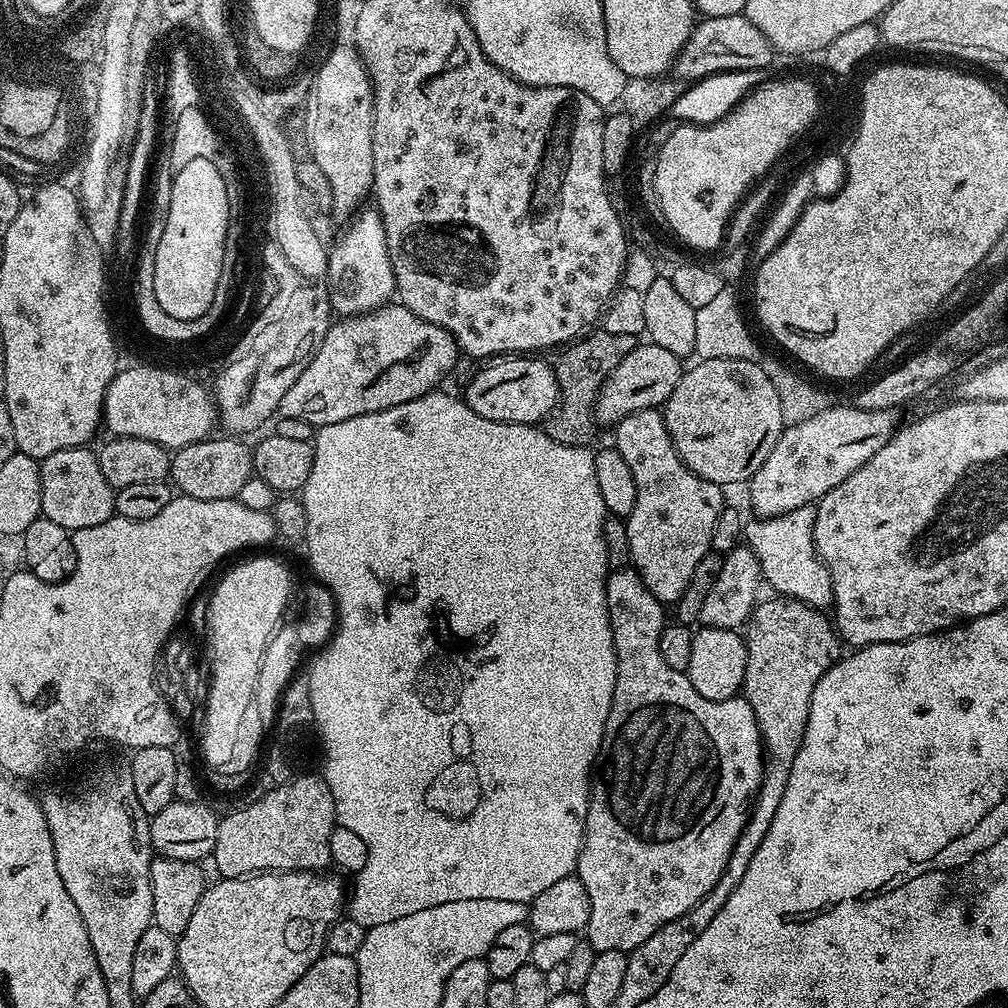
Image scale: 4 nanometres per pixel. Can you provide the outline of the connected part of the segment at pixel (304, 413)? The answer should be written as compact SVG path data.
M389 302L361 316L345 316L329 323L326 338L322 338L306 370L302 370L298 382L286 390L279 415L302 418L302 422L323 426L346 422L346 418L358 418L362 414L374 414L390 406L402 406L402 402L410 402L433 391L439 385L436 383L455 366L456 356L456 340L449 332L442 330L442 326L434 326L434 322L426 322L426 318L418 318L418 314L399 302Z

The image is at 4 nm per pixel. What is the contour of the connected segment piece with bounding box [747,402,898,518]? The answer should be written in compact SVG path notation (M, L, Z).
M836 402L813 417L806 418L805 421L787 425L781 432L778 442L774 442L774 450L770 450L766 462L762 462L762 466L747 485L752 508L757 512L753 513L760 518L781 516L790 510L798 510L798 506L816 504L827 492L834 490L834 486L850 478L854 470L858 470L866 461L874 458L874 454L878 454L878 450L882 450L886 442L890 442L898 427L896 415L895 411L886 409L868 410L851 403L848 405Z

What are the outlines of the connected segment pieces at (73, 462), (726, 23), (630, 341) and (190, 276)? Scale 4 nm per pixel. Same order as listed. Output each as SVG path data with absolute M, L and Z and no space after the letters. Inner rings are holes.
M91 447L58 450L40 461L42 478L42 506L40 511L50 522L68 529L69 533L86 530L86 526L98 526L114 515L116 498L110 482L102 474L100 457Z
M709 16L701 19L693 27L690 38L682 46L676 56L674 72L677 72L684 82L705 80L708 76L716 76L719 72L748 72L752 68L769 67L774 49L772 43L750 22L747 16Z
M603 330L589 331L581 335L575 342L563 349L560 361L555 361L556 380L560 383L560 403L547 420L543 421L544 433L554 442L562 442L562 446L583 448L591 445L596 436L598 421L596 419L596 399L606 378L634 350L638 343L637 337L630 334L610 334Z
M197 156L178 171L173 180L173 190L170 191L165 230L154 257L154 294L158 298L158 306L162 306L162 310L170 318L194 320L206 314L214 299L219 274L222 272L228 214L228 188L224 185L224 179L216 165L202 156Z

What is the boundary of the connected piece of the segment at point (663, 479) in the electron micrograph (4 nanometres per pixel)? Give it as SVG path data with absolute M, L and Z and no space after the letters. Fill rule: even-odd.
M647 408L628 414L616 423L614 432L614 447L618 454L622 454L626 466L630 466L630 474L634 474L634 486L638 490L634 510L630 510L626 518L626 538L630 542L628 559L642 582L646 582L646 590L650 590L654 598L658 598L665 606L675 605L682 594L686 594L686 586L690 586L690 578L698 567L698 562L702 562L702 558L711 549L714 522L718 522L718 514L726 507L725 489L694 474L694 470L684 465L666 430L663 411Z

